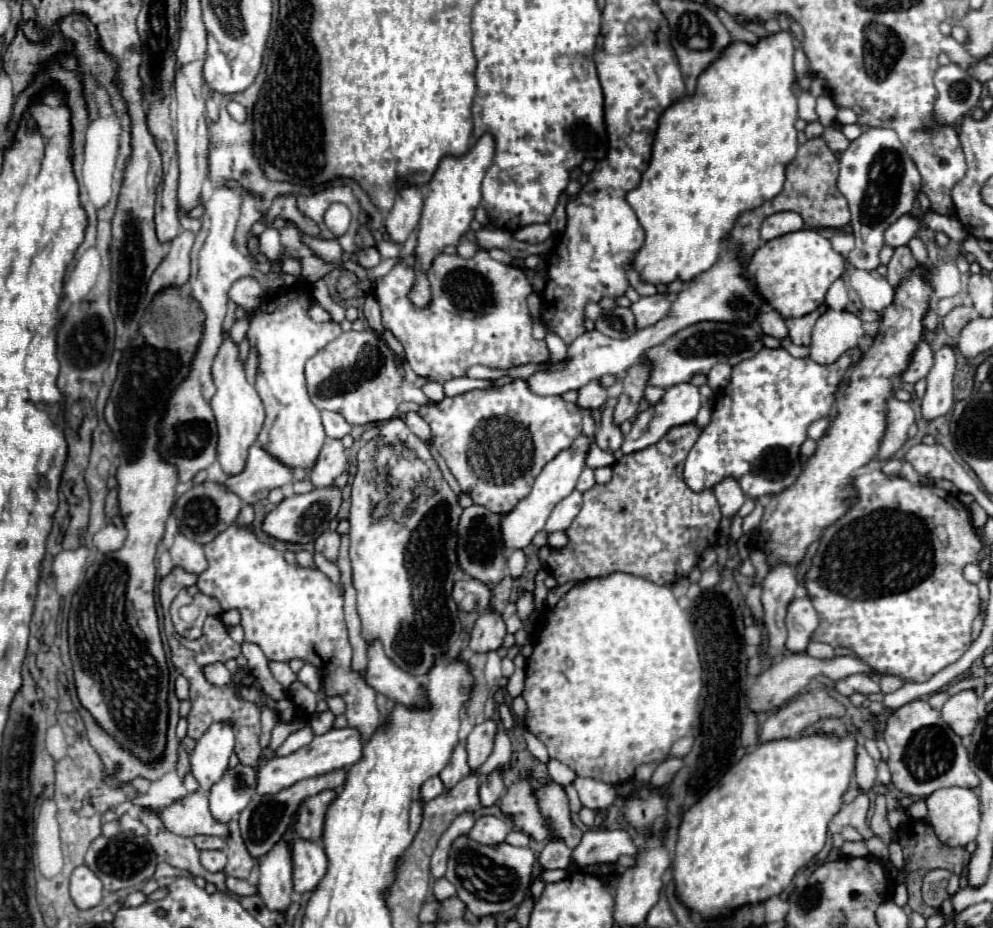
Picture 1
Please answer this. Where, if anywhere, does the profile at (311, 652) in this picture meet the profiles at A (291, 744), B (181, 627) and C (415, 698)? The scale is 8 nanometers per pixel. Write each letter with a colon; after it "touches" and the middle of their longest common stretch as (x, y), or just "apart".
A: apart
B: touches (208, 596)
C: touches (370, 685)

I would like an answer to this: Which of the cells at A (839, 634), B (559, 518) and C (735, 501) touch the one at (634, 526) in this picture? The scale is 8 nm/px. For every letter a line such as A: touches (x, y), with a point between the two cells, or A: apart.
A: apart
B: touches (577, 514)
C: touches (720, 510)

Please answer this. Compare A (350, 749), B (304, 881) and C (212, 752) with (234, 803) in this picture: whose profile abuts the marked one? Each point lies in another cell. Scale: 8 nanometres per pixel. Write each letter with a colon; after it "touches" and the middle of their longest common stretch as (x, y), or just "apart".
A: touches (258, 779)
B: apart
C: touches (219, 778)

